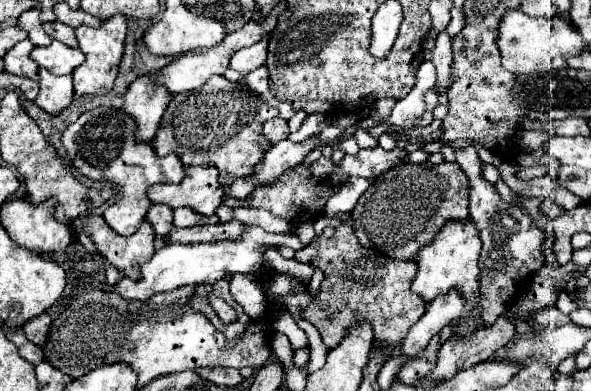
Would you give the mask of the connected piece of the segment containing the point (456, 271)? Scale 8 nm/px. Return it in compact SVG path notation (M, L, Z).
M467 220L467 222L447 222L441 228L441 232L435 236L435 240L429 246L421 248L417 254L419 272L411 284L411 290L417 292L427 304L439 294L457 290L471 310L471 316L451 322L453 336L467 336L483 326L483 320L481 320L481 314L477 308L477 302L479 302L479 266L477 266L479 252L481 252L481 238L475 232L475 224L471 220Z

